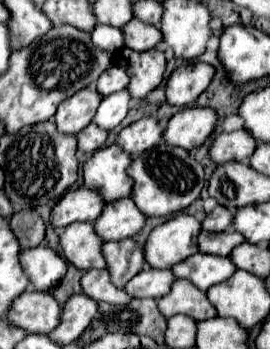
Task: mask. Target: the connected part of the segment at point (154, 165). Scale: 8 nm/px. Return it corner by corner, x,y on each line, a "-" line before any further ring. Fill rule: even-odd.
164,142
132,158
128,176
134,180
132,200
146,216
168,216
188,208
204,186
204,168
194,160
194,156
182,148
166,146

